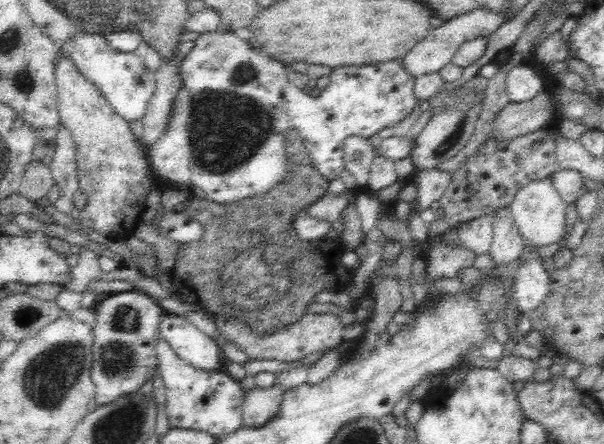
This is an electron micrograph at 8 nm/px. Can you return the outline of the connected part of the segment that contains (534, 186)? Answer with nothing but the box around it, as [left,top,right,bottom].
[509,177,568,248]

